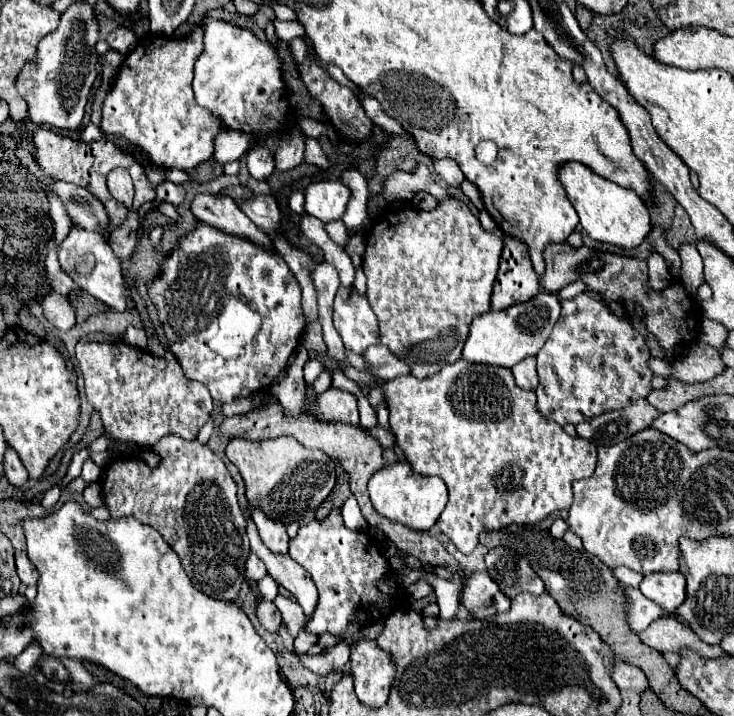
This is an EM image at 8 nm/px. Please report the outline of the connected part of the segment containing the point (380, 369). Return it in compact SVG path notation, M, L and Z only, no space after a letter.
M370 346L364 354L366 362L370 364L370 372L376 374L378 378L396 378L396 376L410 376L412 370L408 370L408 366L404 366L404 362L400 362L400 358L396 358L396 354L390 354L390 350L386 350L386 346Z

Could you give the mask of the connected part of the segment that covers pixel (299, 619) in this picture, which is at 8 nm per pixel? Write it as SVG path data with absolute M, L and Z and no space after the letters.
M280 594L276 596L274 604L276 604L276 608L278 608L280 614L282 614L282 624L286 626L286 632L288 632L292 638L296 638L298 630L304 626L304 620L306 620L304 610L300 608L298 602L294 602L294 600L286 598L286 596L280 596Z

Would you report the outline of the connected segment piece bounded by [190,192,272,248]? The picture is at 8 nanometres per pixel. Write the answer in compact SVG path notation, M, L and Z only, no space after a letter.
M208 192L196 194L190 210L198 220L202 220L226 234L246 236L252 242L266 246L266 248L272 246L270 238L262 230L258 230L258 226L228 196L216 196L216 194L208 194Z

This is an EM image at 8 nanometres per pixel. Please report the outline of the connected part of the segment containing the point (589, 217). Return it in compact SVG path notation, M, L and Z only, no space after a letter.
M564 162L558 166L558 180L564 186L570 204L576 208L580 216L582 228L588 232L592 240L608 242L614 246L622 246L626 250L642 244L646 234L650 232L650 212L644 206L642 198L628 188L622 188L604 176L596 174L588 166L580 162Z

